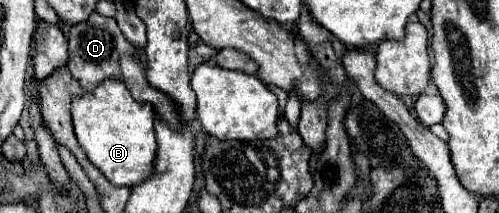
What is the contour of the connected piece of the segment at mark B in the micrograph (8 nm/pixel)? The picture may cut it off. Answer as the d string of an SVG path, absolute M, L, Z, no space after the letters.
M120 78L104 80L94 90L74 96L70 112L74 134L82 150L108 182L114 186L132 188L152 172L152 162L156 156L154 106L136 102Z

